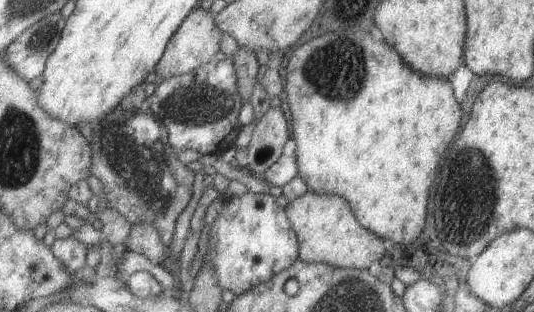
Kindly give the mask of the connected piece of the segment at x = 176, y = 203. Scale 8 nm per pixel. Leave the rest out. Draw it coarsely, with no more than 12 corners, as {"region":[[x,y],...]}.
{"region":[[149,109],[91,126],[109,208],[169,248],[195,174]]}

